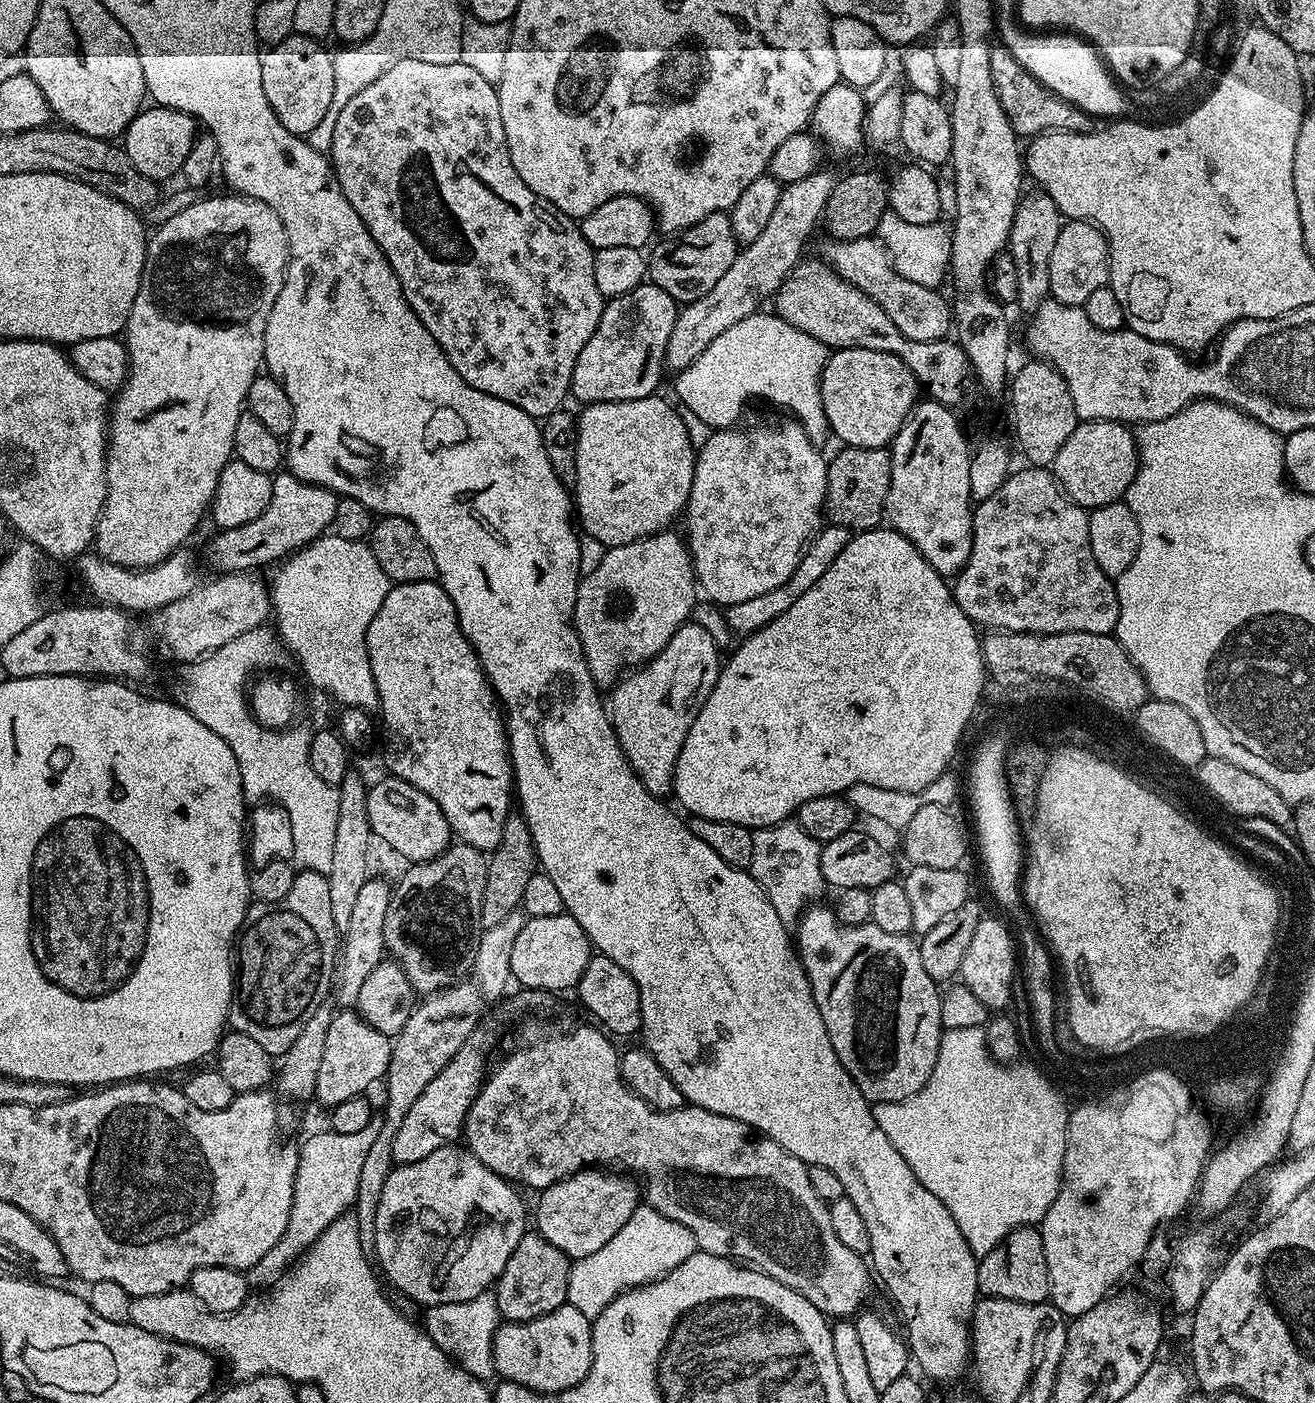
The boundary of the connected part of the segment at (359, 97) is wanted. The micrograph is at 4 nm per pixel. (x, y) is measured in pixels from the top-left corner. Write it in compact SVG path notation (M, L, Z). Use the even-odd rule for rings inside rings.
M413 59L394 62L394 66L374 78L366 90L354 94L354 98L346 102L342 114L338 114L338 122L334 122L330 163L338 178L338 186L342 186L342 194L346 194L346 202L354 206L366 230L370 230L374 242L378 242L386 254L386 262L390 262L406 302L414 314L418 314L422 326L434 334L434 342L442 346L446 358L450 358L450 366L454 366L454 370L458 370L458 374L462 374L474 390L502 398L502 402L510 402L510 406L518 406L518 410L526 410L526 414L543 418L561 411L563 404L560 403L570 396L578 354L582 354L582 346L590 342L602 318L606 298L598 290L598 282L594 282L596 249L586 242L579 223L534 194L534 190L518 178L518 170L514 170L514 162L510 162L506 130L502 130L502 109L498 107L496 85L486 82L482 74L462 63L437 66L435 62L417 62Z

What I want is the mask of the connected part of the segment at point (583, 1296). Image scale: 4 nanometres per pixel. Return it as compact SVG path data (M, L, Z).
M636 1208L634 1214L626 1218L626 1226L622 1226L622 1230L602 1246L602 1250L573 1263L568 1279L568 1303L590 1318L598 1317L615 1296L629 1288L660 1280L670 1270L682 1266L682 1262L696 1251L694 1234L690 1234L682 1222L663 1216L657 1208Z

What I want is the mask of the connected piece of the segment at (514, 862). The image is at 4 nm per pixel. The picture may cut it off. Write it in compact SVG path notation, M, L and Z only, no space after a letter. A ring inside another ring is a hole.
M509 811L506 826L502 830L502 842L488 856L486 890L482 890L481 929L497 925L498 922L509 917L511 911L520 908L522 894L537 870L536 847L532 841L528 823L519 811Z

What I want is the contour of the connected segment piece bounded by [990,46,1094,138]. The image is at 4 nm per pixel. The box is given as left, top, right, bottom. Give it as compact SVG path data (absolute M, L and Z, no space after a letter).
M1003 46L993 47L990 54L990 78L994 78L994 90L998 94L998 102L1002 104L1002 110L1006 110L1006 118L1010 126L1017 134L1017 137L1035 138L1046 132L1077 132L1086 134L1093 131L1094 118L1090 113L1084 112L1078 106L1064 100L1057 93L1045 88L1044 84L1035 79L1031 73L1027 72L1023 66L1015 60L1014 54L1008 52Z

